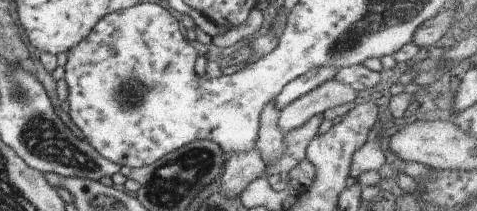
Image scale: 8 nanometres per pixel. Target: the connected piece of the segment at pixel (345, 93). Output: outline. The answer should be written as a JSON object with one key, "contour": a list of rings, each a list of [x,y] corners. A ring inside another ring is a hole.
{"contour":[[[327,80],[289,105],[282,107],[277,125],[281,131],[288,132],[303,125],[310,117],[322,113],[325,109],[337,107],[349,101],[353,102],[357,94],[357,91],[341,81]]]}

